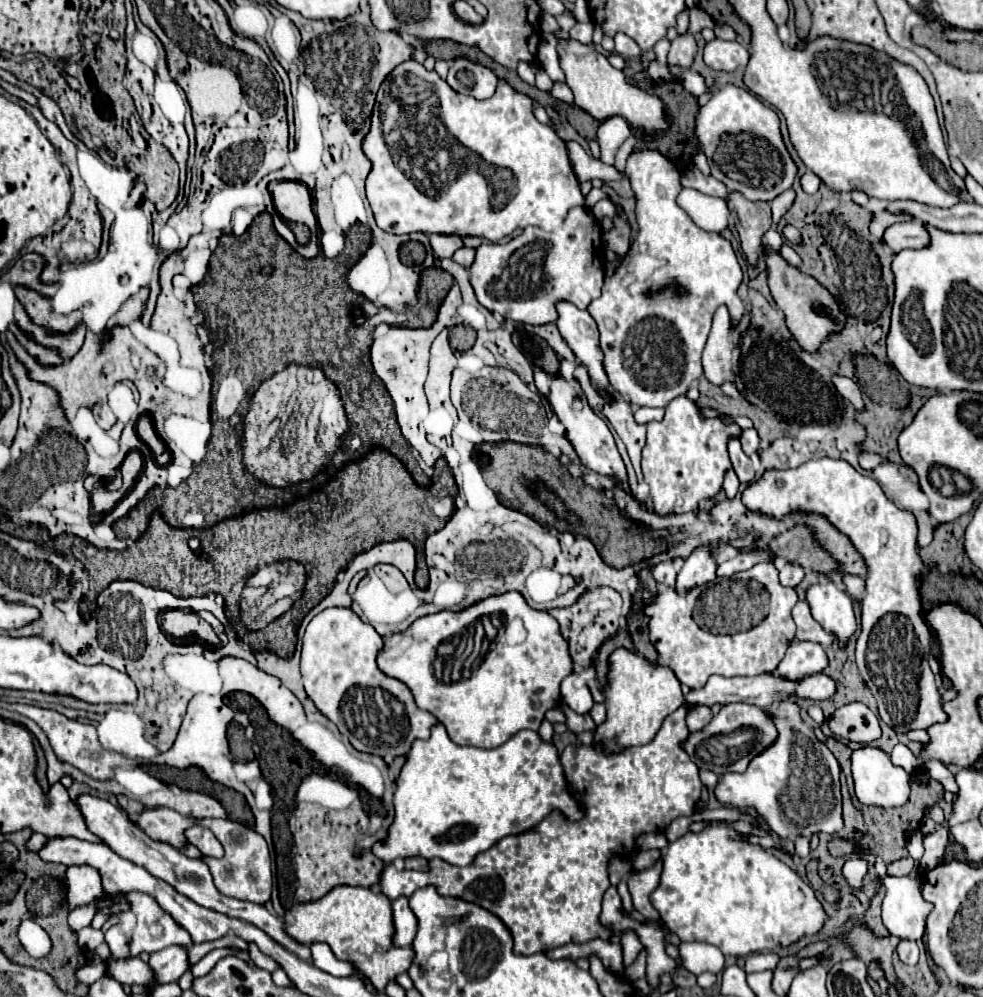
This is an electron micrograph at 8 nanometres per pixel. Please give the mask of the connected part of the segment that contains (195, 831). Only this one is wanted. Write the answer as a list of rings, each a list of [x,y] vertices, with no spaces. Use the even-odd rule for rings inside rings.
[[[193,826],[187,830],[187,838],[193,846],[197,846],[207,856],[215,856],[215,858],[223,856],[223,846],[219,844],[219,840],[213,836],[211,830],[201,828],[201,826]]]

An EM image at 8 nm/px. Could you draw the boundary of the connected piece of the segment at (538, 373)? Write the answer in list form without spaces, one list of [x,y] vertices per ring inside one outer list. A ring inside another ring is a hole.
[[[533,366],[533,374],[534,374],[534,381],[535,385],[543,396],[547,397],[549,394],[549,388],[550,388],[550,380],[547,376],[547,373],[541,368],[537,368],[537,366]]]

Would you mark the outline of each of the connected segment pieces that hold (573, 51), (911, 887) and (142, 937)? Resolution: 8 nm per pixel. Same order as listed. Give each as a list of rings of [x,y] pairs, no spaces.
[[[575,40],[559,42],[557,46],[561,68],[567,76],[567,84],[575,94],[575,106],[593,116],[595,120],[603,122],[611,116],[623,116],[631,130],[639,134],[645,142],[661,140],[671,130],[671,118],[667,108],[659,96],[647,94],[639,86],[635,86],[621,70],[613,68],[601,52],[595,52],[593,46],[585,46]]]
[[[875,860],[875,870],[881,878],[881,882],[885,884],[885,898],[883,898],[883,924],[889,930],[891,936],[899,938],[899,940],[921,940],[923,938],[923,922],[927,918],[927,914],[933,910],[933,906],[921,896],[921,884],[923,880],[919,876],[887,876],[885,872],[885,862],[883,860]]]
[[[131,892],[119,898],[131,902],[131,912],[137,916],[137,928],[133,932],[130,956],[133,958],[141,952],[157,952],[173,944],[189,944],[191,936],[185,932],[169,914],[161,912],[159,904],[141,892]]]

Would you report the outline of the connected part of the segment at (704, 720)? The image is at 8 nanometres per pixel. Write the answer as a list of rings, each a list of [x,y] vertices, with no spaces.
[[[695,706],[689,710],[687,714],[687,728],[689,732],[699,732],[701,728],[705,728],[711,722],[711,710],[707,706]]]

